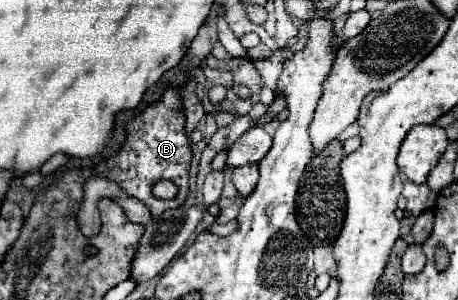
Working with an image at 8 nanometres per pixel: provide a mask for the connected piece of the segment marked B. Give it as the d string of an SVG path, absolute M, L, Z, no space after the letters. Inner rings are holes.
M168 87L154 105L148 105L138 117L126 123L126 141L116 153L112 153L110 159L102 163L102 171L112 181L116 181L128 195L138 197L150 209L152 217L158 217L166 209L180 207L186 201L190 193L190 183L188 183L190 161L192 161L192 149L186 135L182 95L180 95L180 89ZM160 179L172 181L180 193L174 199L154 197L152 187Z

